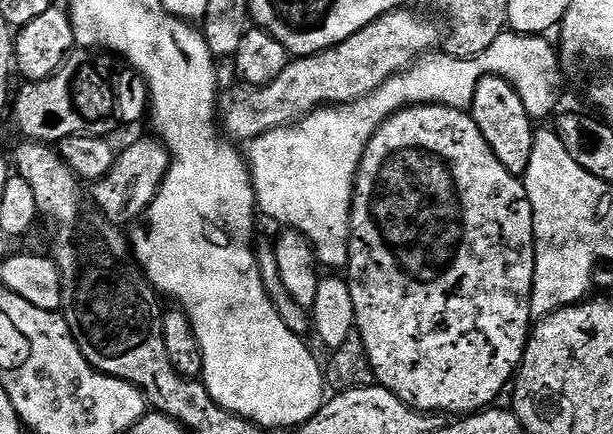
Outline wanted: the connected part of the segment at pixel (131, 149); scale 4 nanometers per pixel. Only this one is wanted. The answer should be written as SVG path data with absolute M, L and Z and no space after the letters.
M152 140L137 141L134 145L127 146L122 153L120 150L114 156L111 171L107 171L107 175L103 175L101 180L92 186L92 204L106 219L118 227L128 226L144 214L145 208L155 199L169 170L171 160L169 150L161 144L160 140Z

